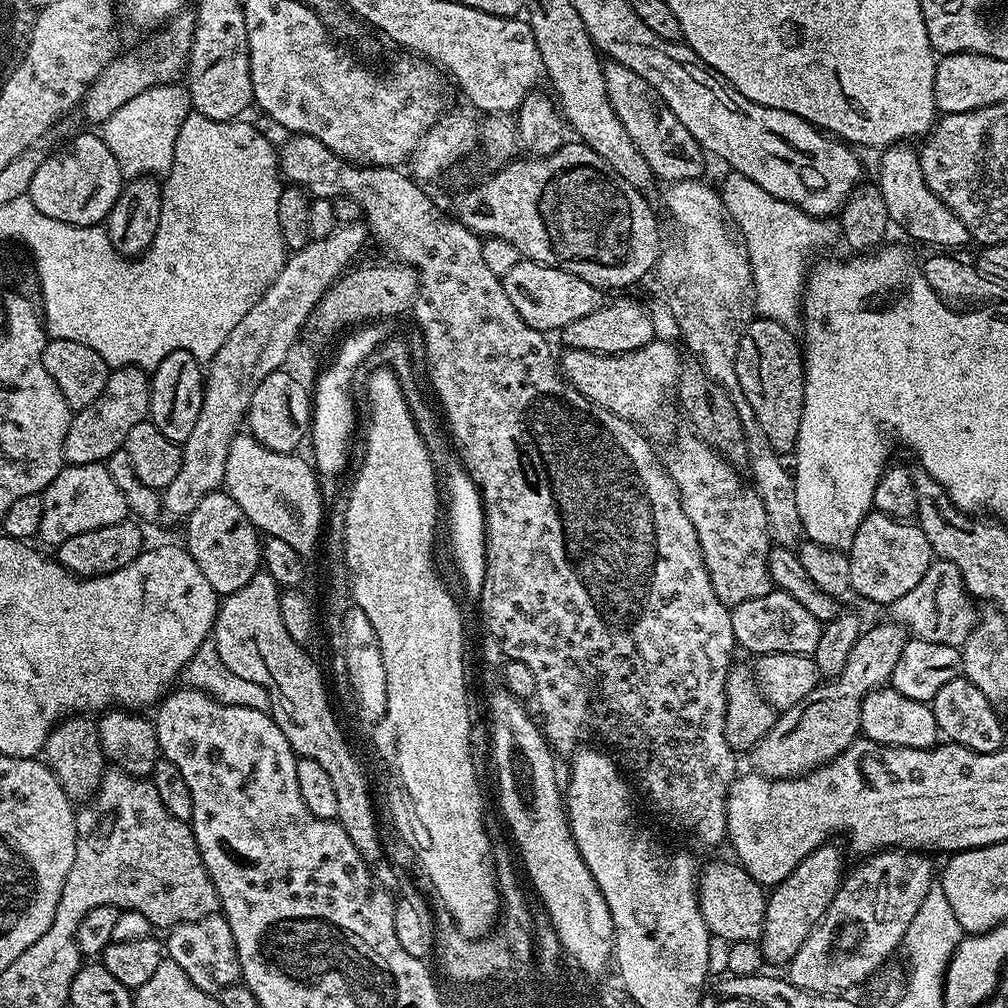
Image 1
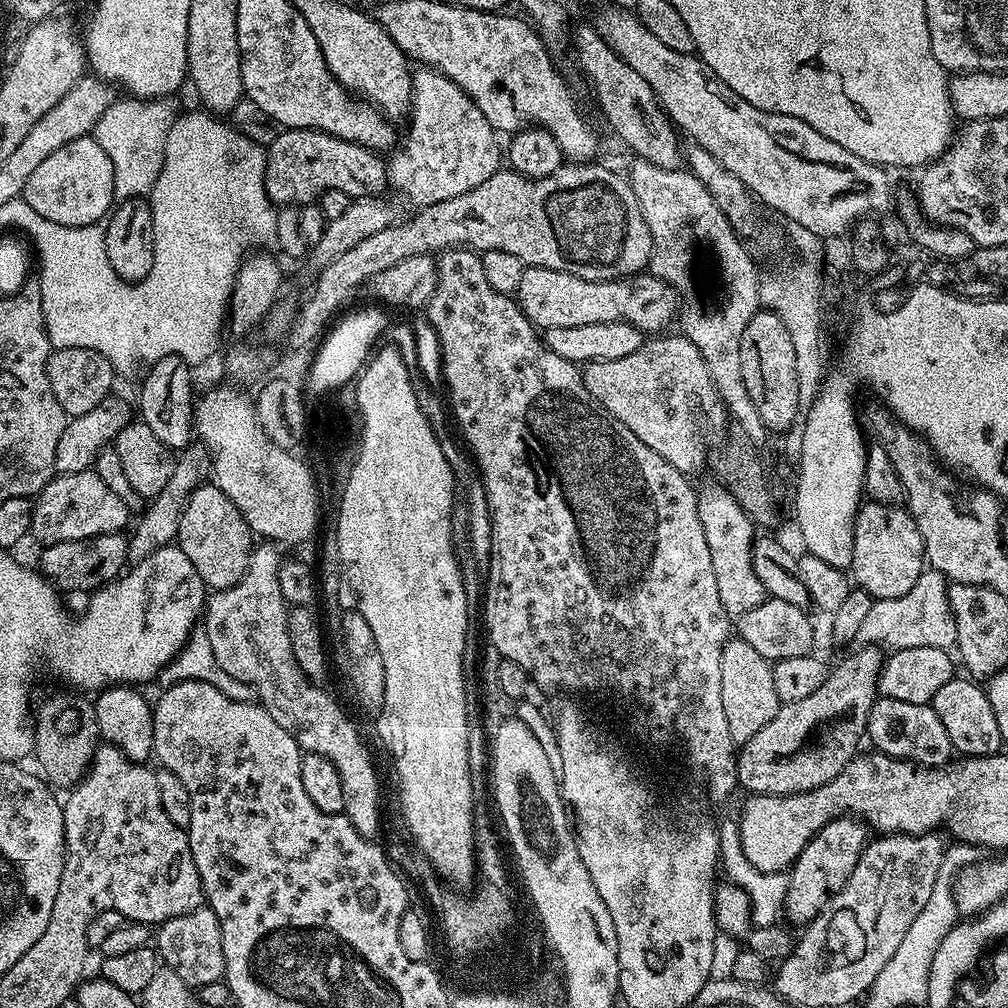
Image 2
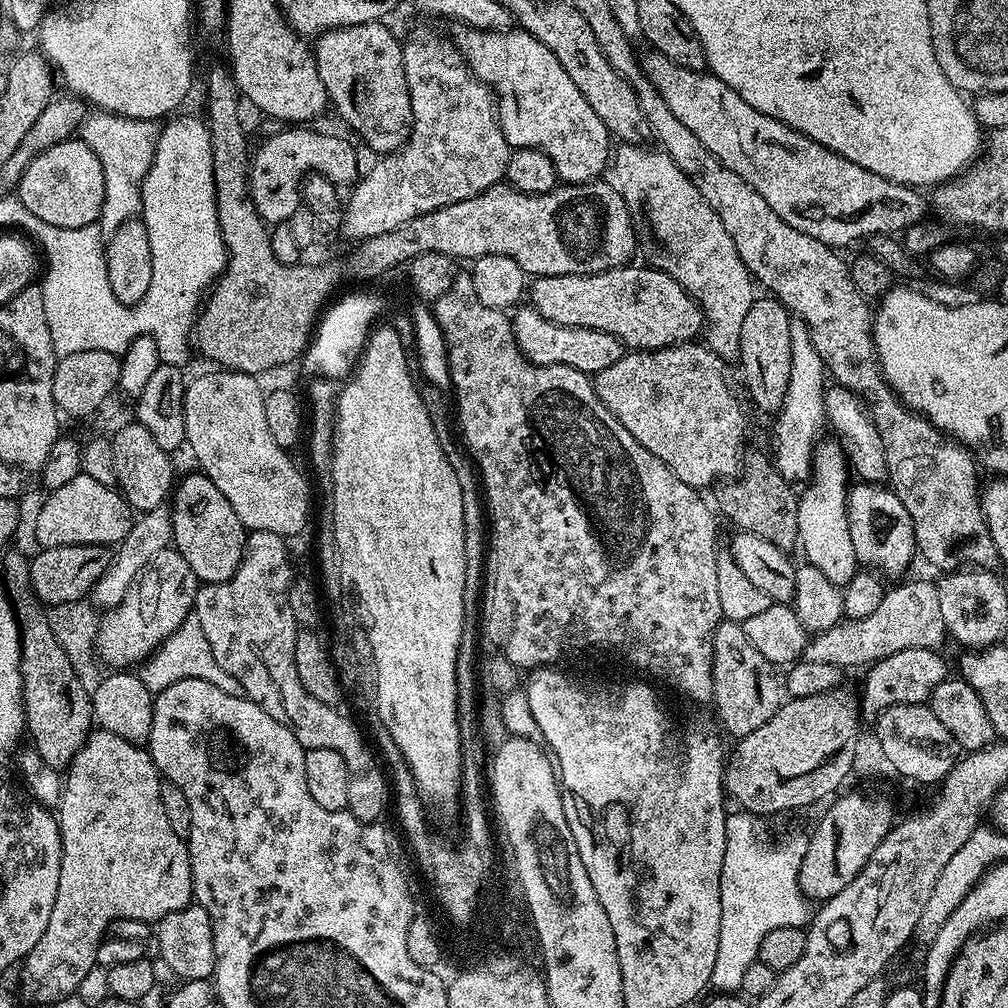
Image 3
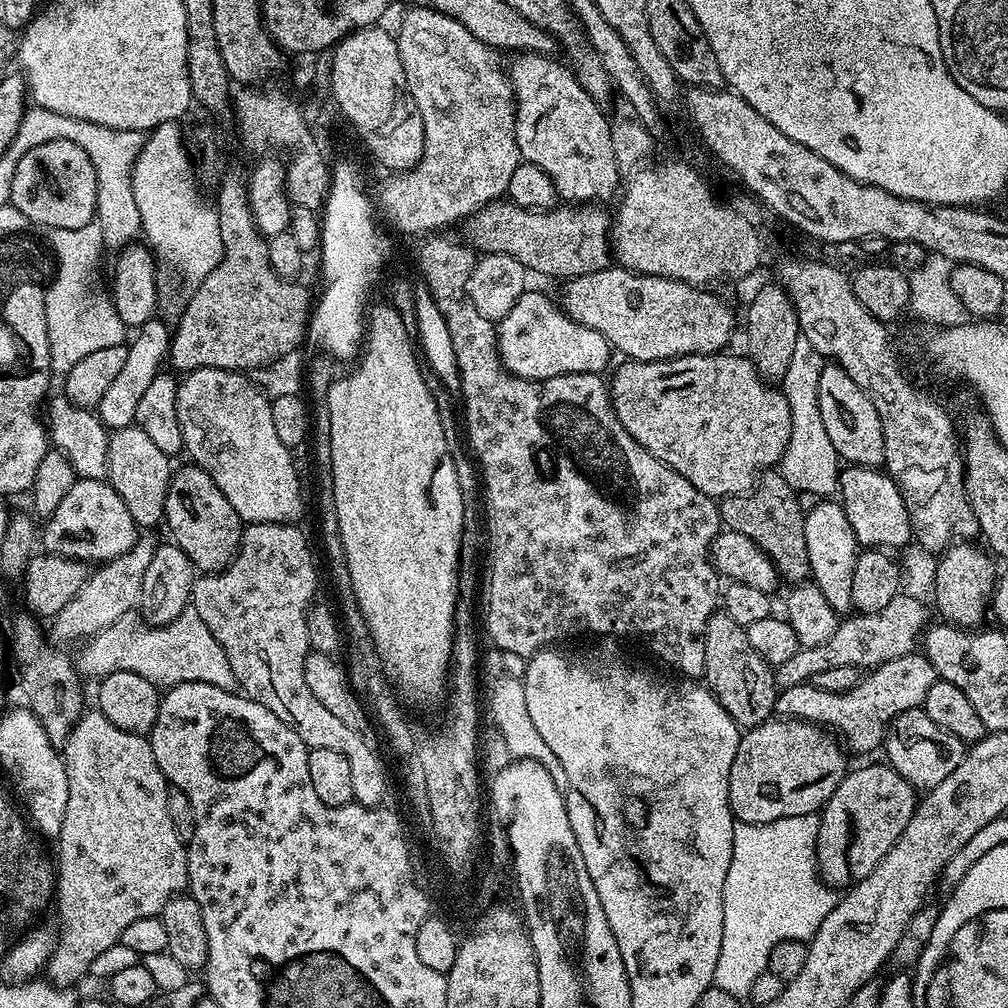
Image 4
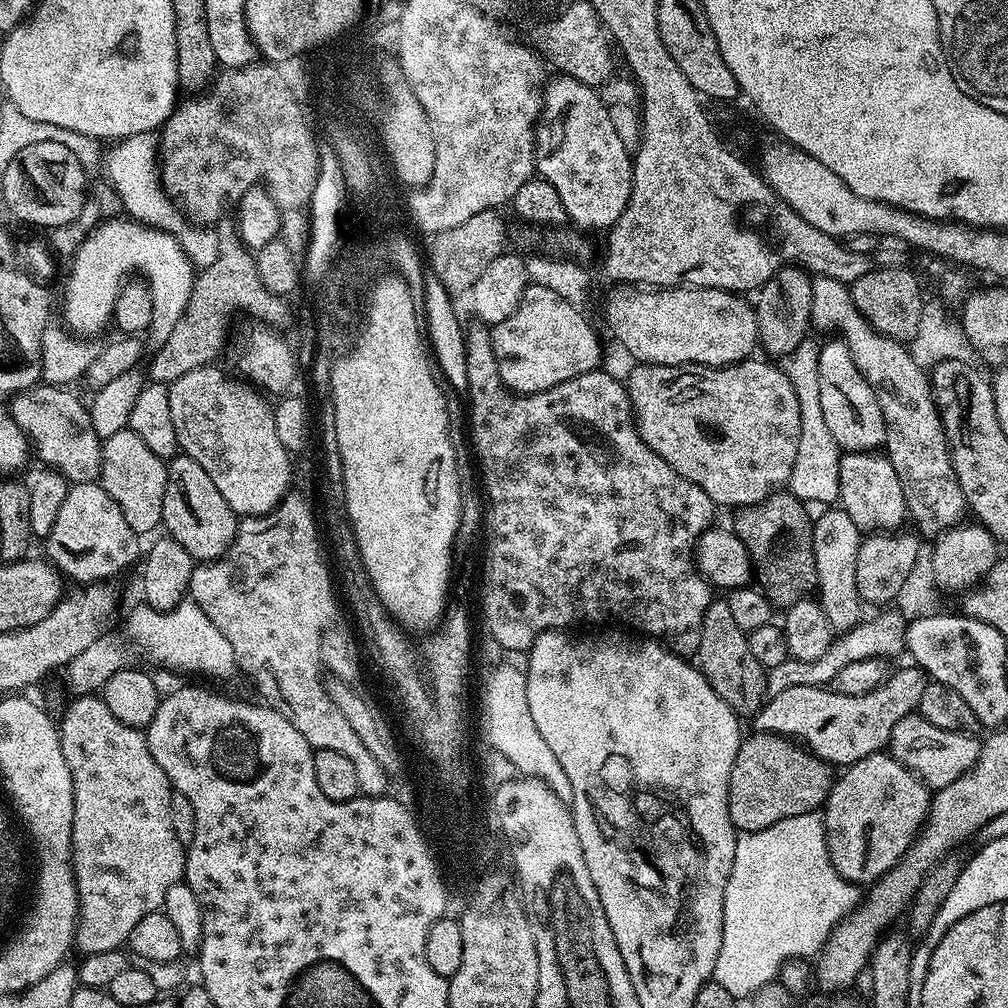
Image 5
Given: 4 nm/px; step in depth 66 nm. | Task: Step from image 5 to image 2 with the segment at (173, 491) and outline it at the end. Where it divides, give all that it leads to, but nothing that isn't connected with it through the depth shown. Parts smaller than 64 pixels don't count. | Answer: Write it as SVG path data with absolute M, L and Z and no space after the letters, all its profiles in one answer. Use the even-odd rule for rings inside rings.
M205 482L190 494L186 510L182 510L182 522L178 522L175 543L190 558L194 570L198 570L201 584L212 590L234 586L246 574L250 554L254 547L254 533L242 518L238 506L222 494L215 483Z

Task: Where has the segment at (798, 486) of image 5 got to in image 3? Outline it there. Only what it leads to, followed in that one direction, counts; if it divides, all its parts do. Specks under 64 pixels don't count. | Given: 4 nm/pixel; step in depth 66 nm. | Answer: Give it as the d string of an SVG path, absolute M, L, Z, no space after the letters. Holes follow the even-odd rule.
M793 319L790 326L790 386L787 387L786 398L775 417L776 456L774 455L778 474L782 474L782 478L793 486L803 485L811 477L812 456L826 432L824 380L826 381L826 369L822 358L818 358L818 350L814 350L810 342L808 327L803 320Z

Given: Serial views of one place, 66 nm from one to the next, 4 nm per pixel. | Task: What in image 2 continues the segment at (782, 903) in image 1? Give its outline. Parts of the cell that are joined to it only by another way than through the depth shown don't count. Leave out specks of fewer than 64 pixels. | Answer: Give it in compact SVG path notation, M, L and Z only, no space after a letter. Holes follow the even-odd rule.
M849 814L832 820L822 830L812 836L812 841L798 854L798 858L787 873L788 889L784 895L785 917L789 916L799 926L806 926L820 911L846 886L850 874L854 874L854 866L858 866L858 858L865 844L870 839L870 832L865 821Z

